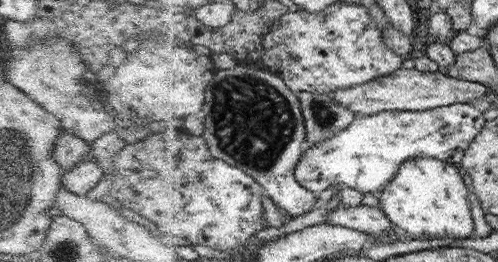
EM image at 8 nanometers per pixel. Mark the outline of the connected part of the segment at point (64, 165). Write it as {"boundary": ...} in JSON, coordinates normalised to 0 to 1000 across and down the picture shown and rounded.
{"boundary":[[[124,492],[106,569],[106,603],[127,656],[133,656],[137,645],[149,645],[153,626],[179,599],[181,576],[183,550],[157,523],[153,508],[137,508]]]}

